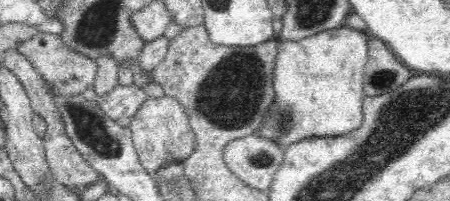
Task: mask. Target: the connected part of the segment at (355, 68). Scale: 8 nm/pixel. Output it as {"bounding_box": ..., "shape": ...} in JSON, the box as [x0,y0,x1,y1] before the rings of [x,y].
{"bounding_box":[255,25,369,150],"shape":[[[344,25],[299,41],[279,39],[273,76],[275,100],[255,134],[276,141],[285,150],[293,141],[339,137],[359,129],[367,97],[364,71],[369,37],[367,32]]]}

